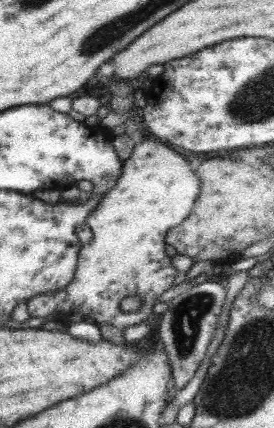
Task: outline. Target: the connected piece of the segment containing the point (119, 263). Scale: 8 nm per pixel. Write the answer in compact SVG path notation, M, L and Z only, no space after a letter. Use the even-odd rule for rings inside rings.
M154 137L134 144L131 155L122 163L122 172L117 178L117 183L103 194L99 203L85 218L85 224L93 236L89 243L80 247L75 275L71 283L65 289L45 295L45 299L43 295L29 299L29 316L51 317L51 319L43 319L46 321L46 326L52 326L56 320L65 321L65 323L81 321L98 328L110 324L119 331L139 324L143 320L150 320L147 321L150 329L156 329L159 317L152 312L151 307L156 303L155 299L159 295L171 288L177 275L177 271L172 267L171 259L165 254L164 239L167 230L179 225L193 209L195 198L199 194L197 193L199 179L195 175L194 166L195 163L191 165L187 158L174 151L173 147L169 147L168 144ZM127 295L141 297L141 307L135 313L119 312L119 302Z

